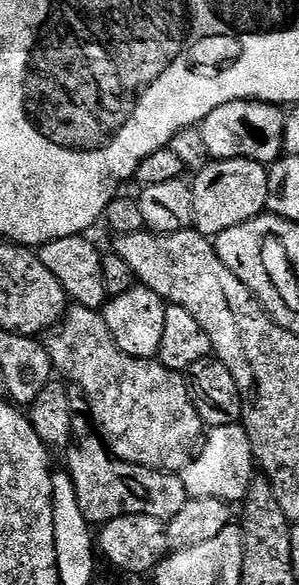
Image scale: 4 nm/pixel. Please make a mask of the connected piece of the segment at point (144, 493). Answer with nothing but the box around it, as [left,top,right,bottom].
[64,412,189,524]

